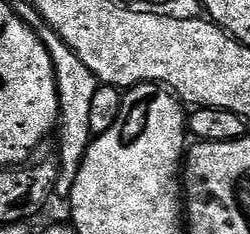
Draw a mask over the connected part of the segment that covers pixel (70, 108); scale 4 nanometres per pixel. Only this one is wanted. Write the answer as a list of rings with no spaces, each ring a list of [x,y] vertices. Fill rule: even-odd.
[[[37,17],[30,18],[28,25],[43,41],[43,45],[53,62],[55,77],[57,78],[57,96],[61,106],[59,127],[60,131],[62,131],[61,159],[59,158],[57,169],[55,195],[58,200],[61,198],[61,201],[65,201],[68,200],[71,189],[75,185],[75,177],[79,173],[79,165],[83,161],[83,157],[87,153],[91,142],[91,101],[95,101],[99,80],[91,73],[91,69],[87,69],[87,65],[83,65],[83,61],[79,61],[77,54],[62,41],[59,33],[55,33],[55,29],[51,29]]]

